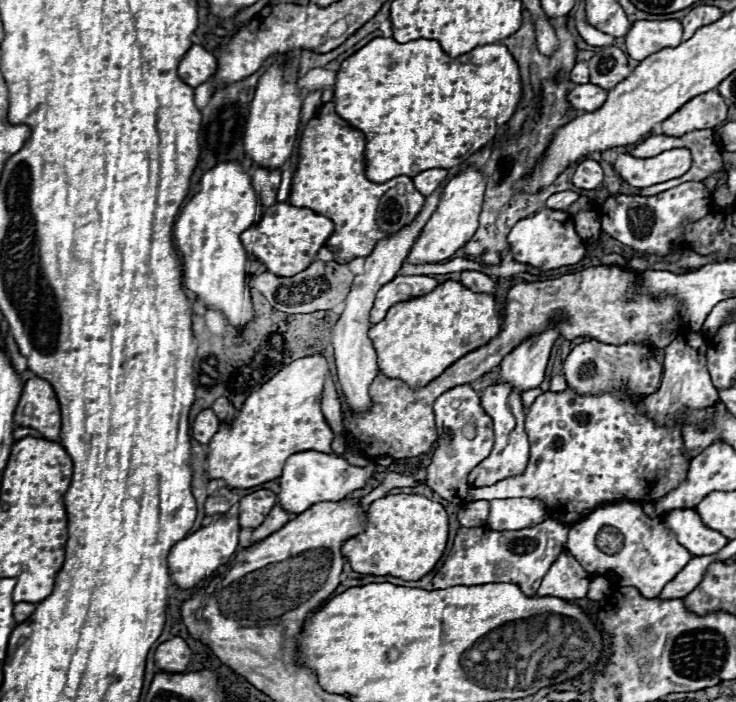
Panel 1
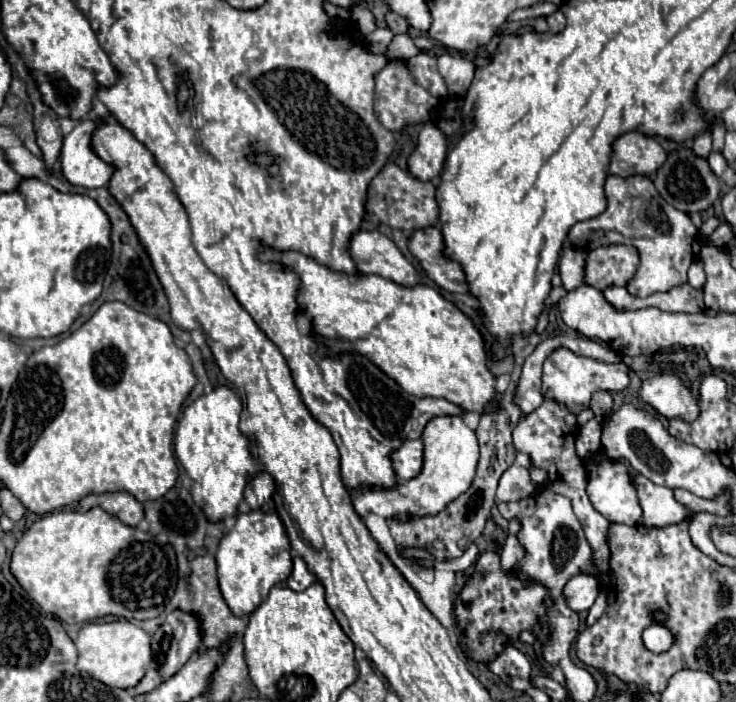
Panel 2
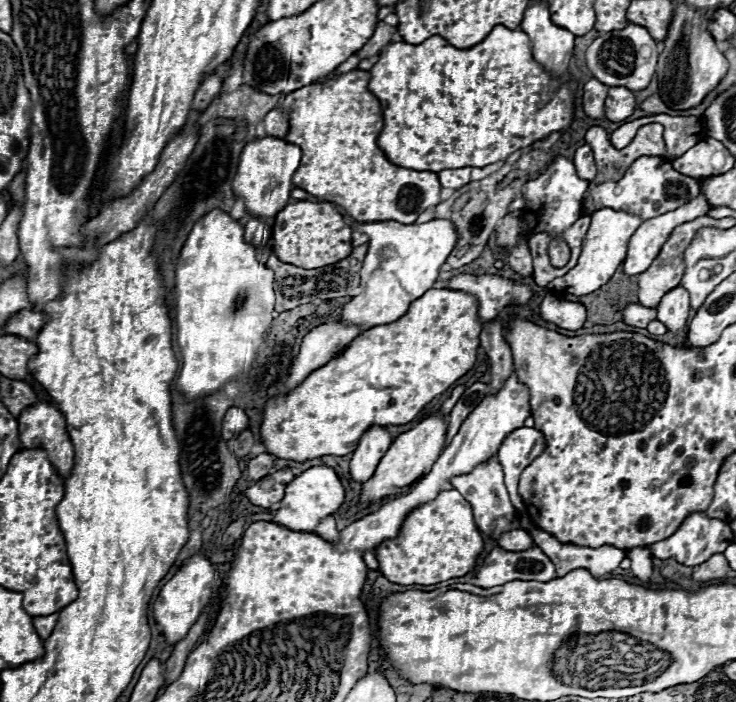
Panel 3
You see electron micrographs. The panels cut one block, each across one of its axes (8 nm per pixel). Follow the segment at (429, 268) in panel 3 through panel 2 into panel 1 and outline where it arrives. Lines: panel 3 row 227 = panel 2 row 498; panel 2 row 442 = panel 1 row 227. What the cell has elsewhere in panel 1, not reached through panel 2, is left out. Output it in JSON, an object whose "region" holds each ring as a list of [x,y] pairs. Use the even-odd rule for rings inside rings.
{"region":[[[468,168],[462,174],[454,176],[440,198],[440,204],[432,218],[426,222],[424,230],[416,238],[410,254],[408,254],[408,264],[436,264],[440,260],[450,258],[456,250],[460,250],[478,230],[478,218],[484,202],[484,188],[486,188],[486,178],[478,168]]]}

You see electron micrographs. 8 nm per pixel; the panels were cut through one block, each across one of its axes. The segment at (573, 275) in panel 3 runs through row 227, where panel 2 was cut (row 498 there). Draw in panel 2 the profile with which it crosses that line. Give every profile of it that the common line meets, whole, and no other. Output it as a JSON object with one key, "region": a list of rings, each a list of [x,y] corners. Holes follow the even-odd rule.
{"region":[[[598,452],[592,458],[584,460],[584,466],[588,470],[588,488],[586,488],[586,492],[590,496],[592,506],[610,522],[618,522],[618,524],[626,524],[626,526],[642,524],[642,508],[638,504],[638,494],[636,494],[636,488],[630,480],[628,468],[622,462],[610,460],[602,452]]]}

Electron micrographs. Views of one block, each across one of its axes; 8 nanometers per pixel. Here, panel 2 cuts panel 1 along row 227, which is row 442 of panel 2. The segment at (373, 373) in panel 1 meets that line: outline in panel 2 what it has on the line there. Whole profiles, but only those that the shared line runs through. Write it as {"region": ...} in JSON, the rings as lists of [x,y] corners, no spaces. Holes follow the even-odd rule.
{"region":[[[408,440],[402,444],[400,450],[392,454],[398,480],[402,482],[412,480],[414,476],[418,476],[418,472],[422,472],[422,452],[424,452],[422,440]]]}

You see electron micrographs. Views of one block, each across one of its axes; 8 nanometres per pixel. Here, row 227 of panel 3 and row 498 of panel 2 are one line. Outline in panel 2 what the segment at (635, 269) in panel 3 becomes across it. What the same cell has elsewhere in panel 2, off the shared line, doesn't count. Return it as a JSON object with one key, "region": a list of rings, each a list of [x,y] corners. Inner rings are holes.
{"region":[[[642,474],[634,476],[634,486],[644,512],[642,526],[670,526],[690,518],[688,508],[676,500],[672,488],[658,486],[652,480],[646,480]]]}

